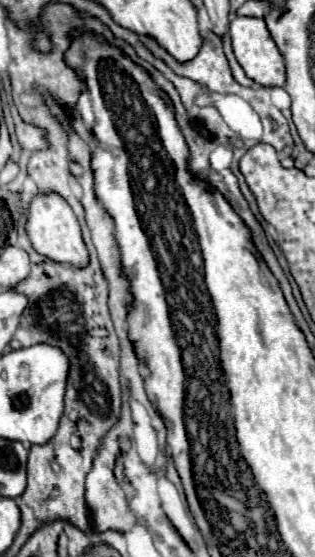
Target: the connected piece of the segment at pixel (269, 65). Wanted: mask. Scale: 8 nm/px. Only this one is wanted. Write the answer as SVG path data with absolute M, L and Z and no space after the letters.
M235 16L229 24L229 32L231 32L231 40L233 40L233 52L237 62L241 64L241 68L245 70L245 74L261 84L261 86L285 86L285 60L277 48L277 44L273 42L265 20L263 18L247 18L247 16Z

